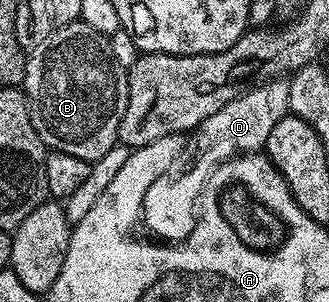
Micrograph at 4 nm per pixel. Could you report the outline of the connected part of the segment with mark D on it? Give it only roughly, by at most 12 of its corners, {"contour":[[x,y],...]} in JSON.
{"contour":[[289,81],[258,82],[195,130],[193,168],[151,182],[148,235],[186,240],[213,171],[264,149]]}

